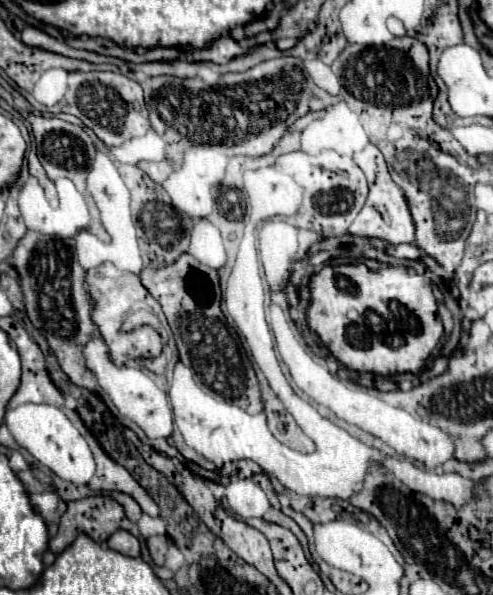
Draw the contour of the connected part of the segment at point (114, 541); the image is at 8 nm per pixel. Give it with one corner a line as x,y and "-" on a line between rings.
115,531
109,539
107,539
107,545
127,557
139,557
139,541
127,533
127,531

